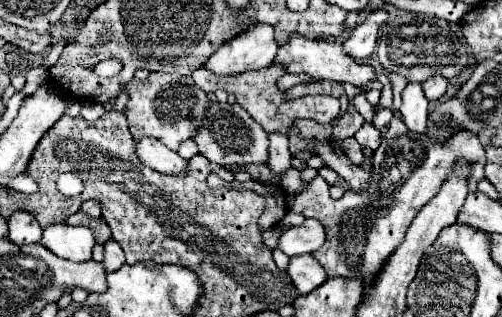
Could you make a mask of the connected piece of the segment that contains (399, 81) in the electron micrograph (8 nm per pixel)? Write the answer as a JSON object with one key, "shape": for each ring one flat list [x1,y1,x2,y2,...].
{"shape":[[385,71,386,76,390,79,393,91,393,105,392,108,398,110,402,104,401,92,408,84,408,80,397,73,390,73]]}

